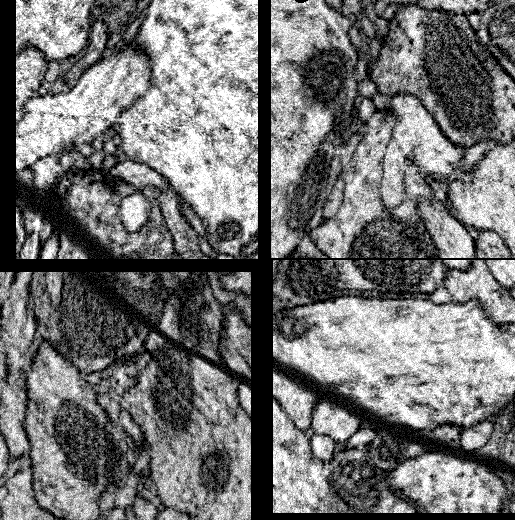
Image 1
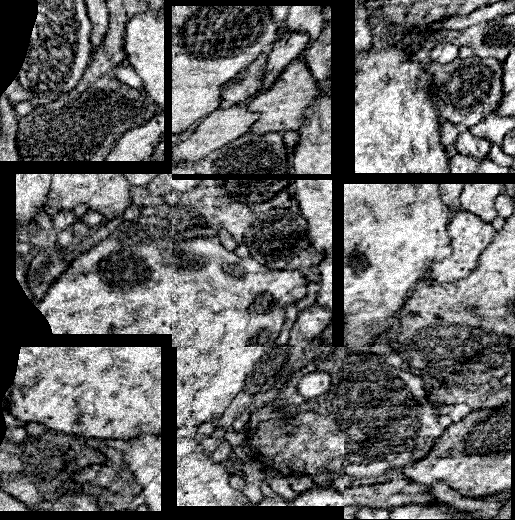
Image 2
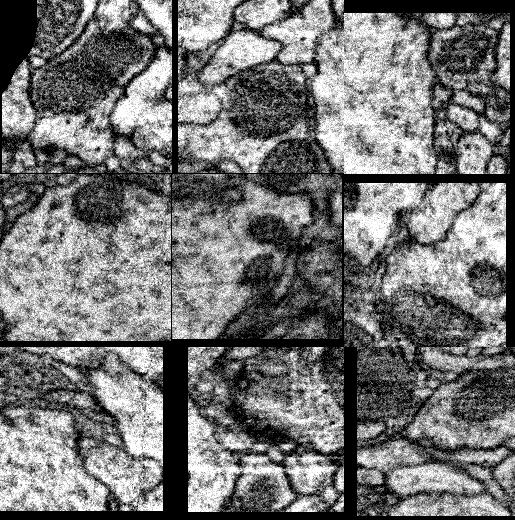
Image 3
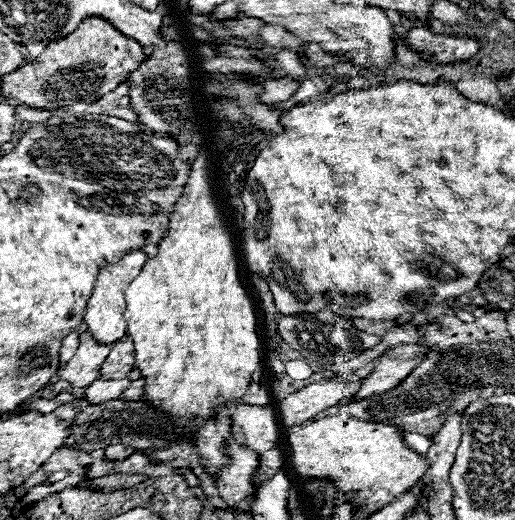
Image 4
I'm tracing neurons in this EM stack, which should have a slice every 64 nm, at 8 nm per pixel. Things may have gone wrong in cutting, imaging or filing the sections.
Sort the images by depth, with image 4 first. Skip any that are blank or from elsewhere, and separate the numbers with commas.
4, 2, 3, 1

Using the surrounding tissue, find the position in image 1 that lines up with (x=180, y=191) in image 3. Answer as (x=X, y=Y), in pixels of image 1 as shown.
(x=317, y=163)

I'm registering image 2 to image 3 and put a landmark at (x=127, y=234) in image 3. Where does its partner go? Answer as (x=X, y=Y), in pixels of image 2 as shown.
(x=167, y=295)

